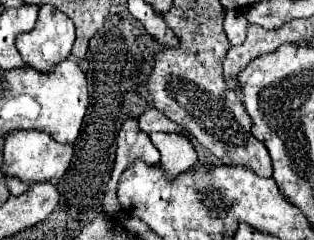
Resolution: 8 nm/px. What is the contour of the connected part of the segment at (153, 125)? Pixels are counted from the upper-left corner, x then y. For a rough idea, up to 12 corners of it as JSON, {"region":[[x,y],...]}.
{"region":[[155,107],[139,115],[139,127],[145,133],[191,135],[175,121],[167,119]]}

